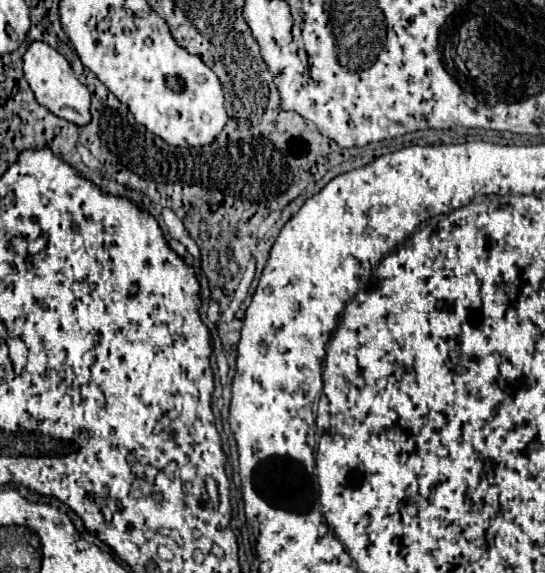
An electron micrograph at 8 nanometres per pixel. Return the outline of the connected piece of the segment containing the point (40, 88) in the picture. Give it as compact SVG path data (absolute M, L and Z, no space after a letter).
M32 42L24 54L24 76L36 94L36 100L46 106L52 114L84 126L90 122L90 92L80 80L74 76L70 62L50 44L46 42Z

